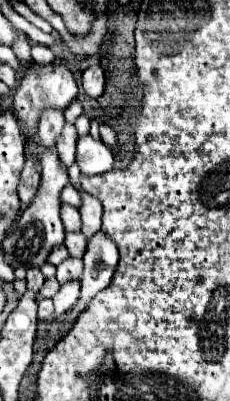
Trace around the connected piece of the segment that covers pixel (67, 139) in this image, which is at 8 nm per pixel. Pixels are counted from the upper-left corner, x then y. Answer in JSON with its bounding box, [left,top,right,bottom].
[56,123,78,167]

